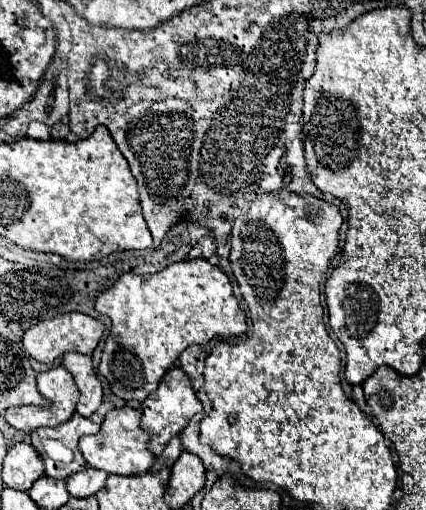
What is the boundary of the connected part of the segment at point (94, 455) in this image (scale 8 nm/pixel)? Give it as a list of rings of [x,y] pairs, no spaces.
[[[126,405],[108,411],[102,421],[102,429],[96,435],[80,439],[80,451],[86,463],[94,469],[102,469],[106,473],[116,473],[116,475],[136,475],[150,471],[154,455],[146,447],[148,435],[140,429],[140,417],[142,417],[140,409],[132,409]]]

